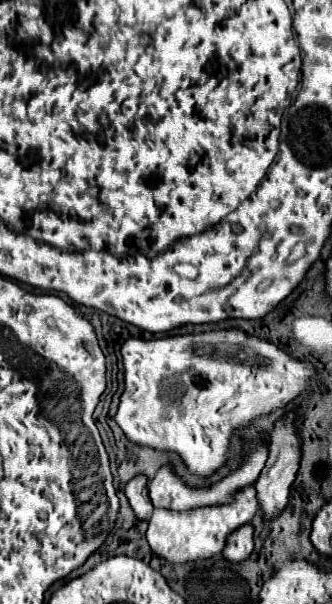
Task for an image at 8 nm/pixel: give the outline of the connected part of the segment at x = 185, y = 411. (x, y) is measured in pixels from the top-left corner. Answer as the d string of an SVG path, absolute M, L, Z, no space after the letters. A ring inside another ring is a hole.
M238 329L152 341L128 339L122 345L122 359L126 391L116 423L132 443L178 453L196 475L210 475L222 465L234 429L310 391L316 375L312 365Z

